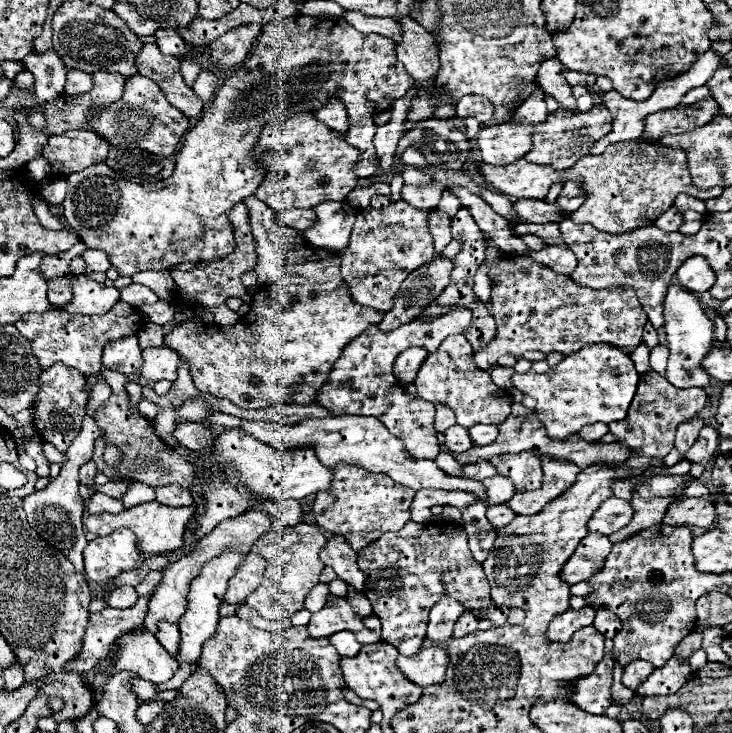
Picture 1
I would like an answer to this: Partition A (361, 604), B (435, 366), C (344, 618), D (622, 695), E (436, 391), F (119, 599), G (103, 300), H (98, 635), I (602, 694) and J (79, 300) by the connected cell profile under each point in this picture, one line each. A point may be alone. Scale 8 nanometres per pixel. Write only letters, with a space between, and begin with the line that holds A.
A
B E
C
D
F
G J
H
I

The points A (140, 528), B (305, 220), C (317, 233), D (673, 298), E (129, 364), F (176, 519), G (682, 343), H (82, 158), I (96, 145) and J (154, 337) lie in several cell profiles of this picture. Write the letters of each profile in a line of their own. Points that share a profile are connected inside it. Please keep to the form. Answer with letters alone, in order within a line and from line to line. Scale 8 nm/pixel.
A F
B
C
D G
E
H I
J

